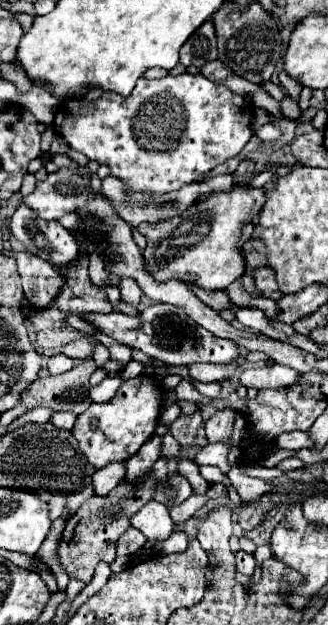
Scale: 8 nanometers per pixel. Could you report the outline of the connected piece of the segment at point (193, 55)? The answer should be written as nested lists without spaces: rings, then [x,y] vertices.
[[[209,19],[205,21],[205,25],[201,25],[201,29],[197,29],[197,33],[193,33],[193,37],[189,37],[189,41],[185,41],[185,45],[181,47],[179,63],[183,63],[185,67],[203,67],[213,59],[217,59],[217,37],[213,21]]]

